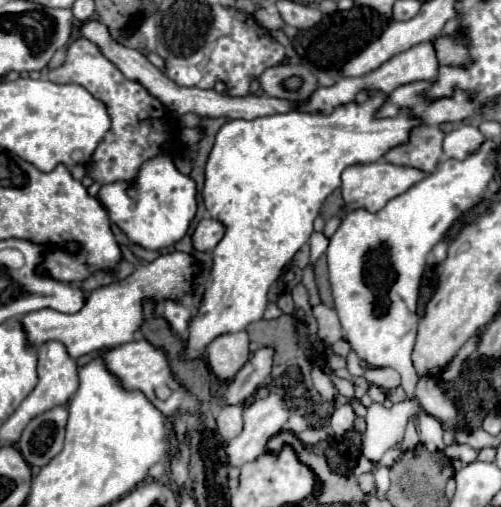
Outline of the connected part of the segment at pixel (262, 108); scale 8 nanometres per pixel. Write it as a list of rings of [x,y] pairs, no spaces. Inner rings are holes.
[[[87,22],[81,28],[81,36],[87,38],[87,40],[93,40],[101,48],[105,58],[111,60],[123,72],[125,78],[139,82],[151,96],[161,100],[171,110],[171,114],[175,118],[179,118],[179,116],[183,116],[187,112],[193,112],[193,114],[199,114],[203,118],[219,118],[219,116],[223,116],[223,118],[253,120],[253,118],[259,118],[259,116],[269,116],[269,114],[277,114],[277,112],[289,112],[289,110],[297,108],[297,104],[289,104],[287,100],[279,100],[279,98],[271,98],[271,96],[241,96],[241,98],[235,98],[235,96],[229,96],[229,94],[219,94],[215,90],[179,86],[173,80],[169,80],[157,66],[153,66],[147,60],[147,56],[141,54],[139,50],[131,50],[131,48],[125,48],[121,44],[113,44],[113,40],[109,40],[107,28],[101,22]]]

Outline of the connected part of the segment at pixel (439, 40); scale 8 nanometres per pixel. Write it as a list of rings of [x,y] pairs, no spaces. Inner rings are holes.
[[[447,34],[435,36],[431,42],[439,64],[465,64],[465,60],[469,60],[469,56],[465,56],[465,48]]]

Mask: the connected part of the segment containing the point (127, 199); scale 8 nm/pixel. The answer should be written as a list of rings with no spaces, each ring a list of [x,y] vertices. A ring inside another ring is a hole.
[[[159,154],[147,160],[133,180],[103,184],[97,198],[109,212],[111,222],[117,224],[131,242],[149,250],[163,250],[179,242],[187,234],[197,212],[197,184],[191,176],[181,174],[175,168],[169,154]],[[129,188],[135,188],[137,196],[129,196]]]

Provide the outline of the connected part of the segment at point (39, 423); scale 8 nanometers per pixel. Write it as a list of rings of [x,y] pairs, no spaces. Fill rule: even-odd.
[[[55,406],[35,416],[23,430],[17,448],[29,466],[47,466],[63,448],[67,408]]]

